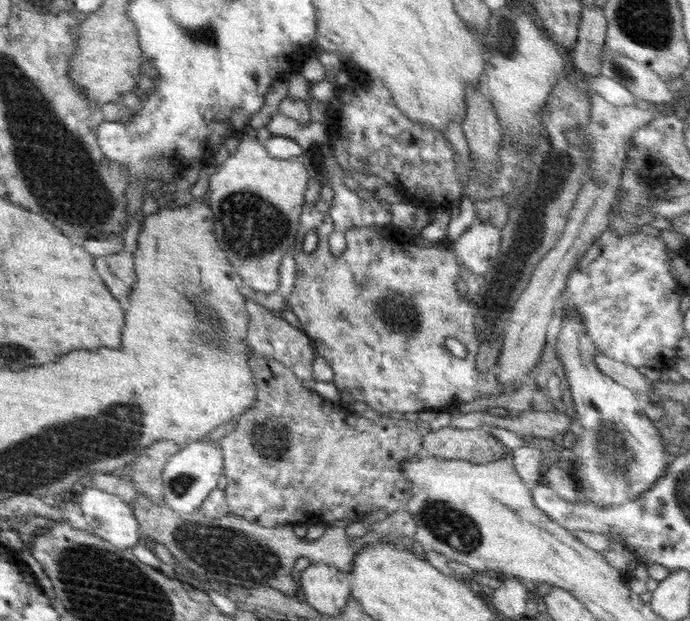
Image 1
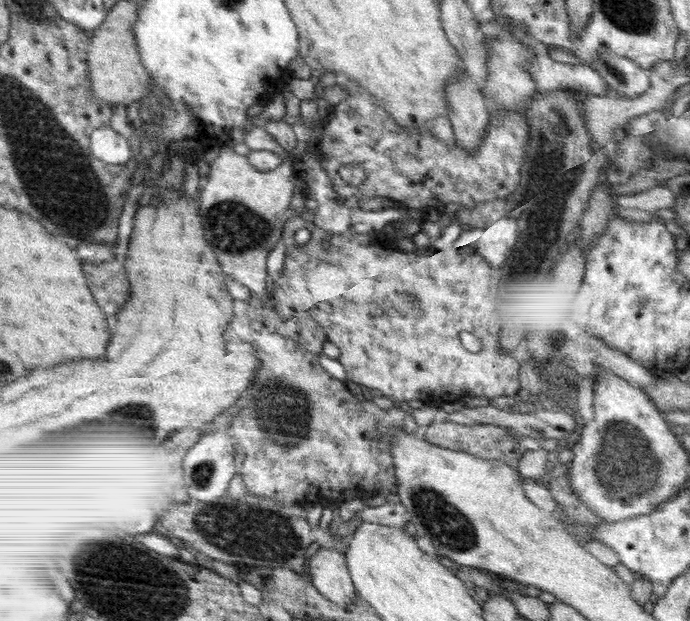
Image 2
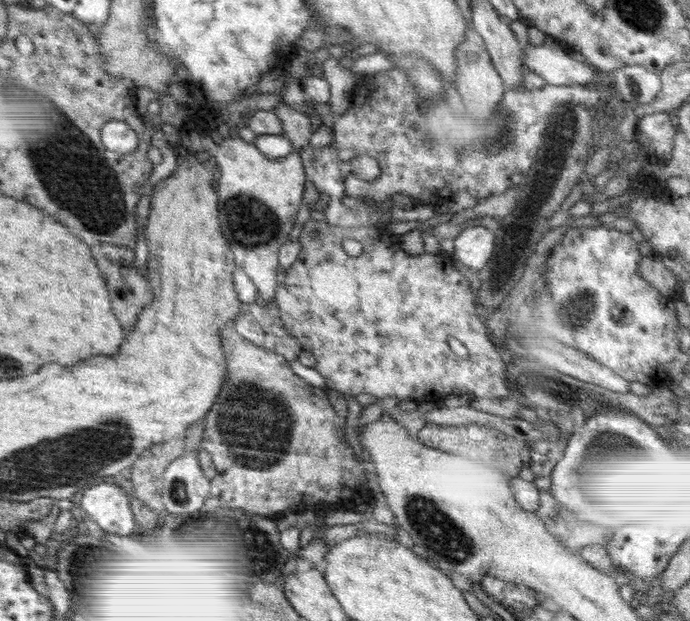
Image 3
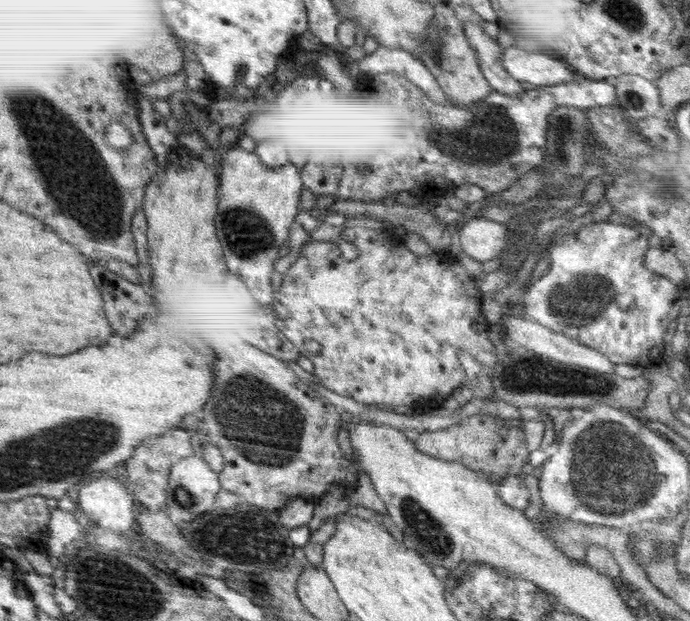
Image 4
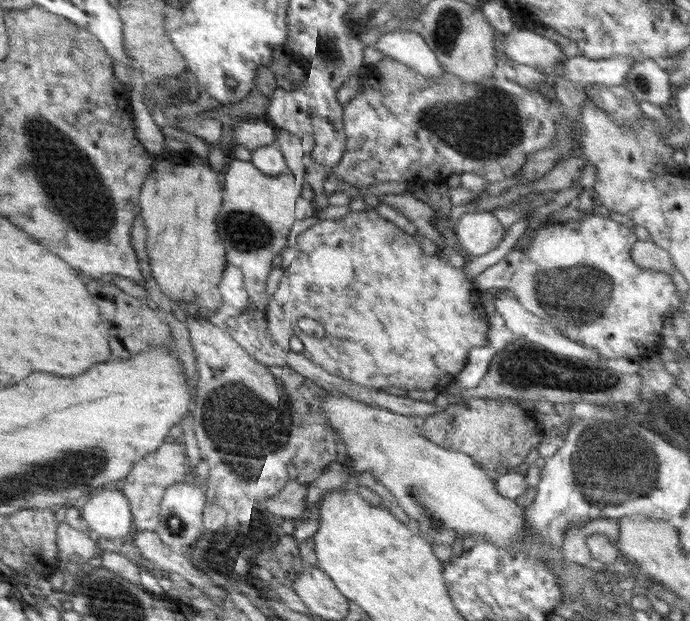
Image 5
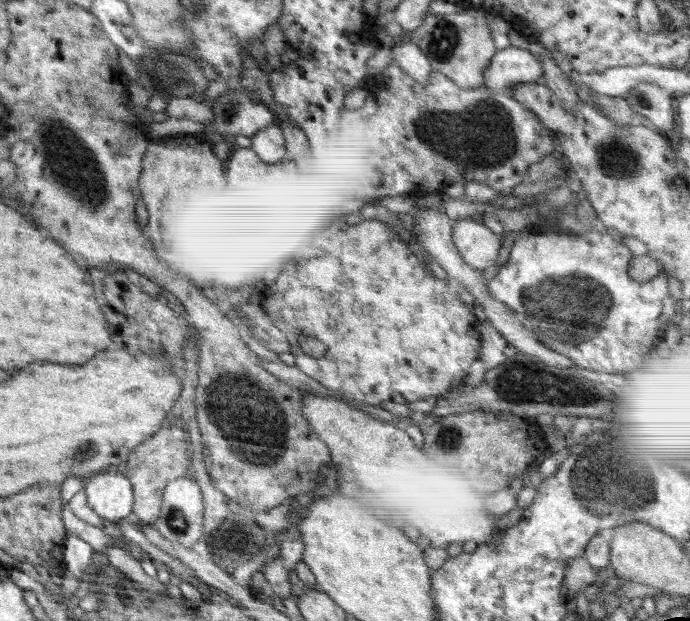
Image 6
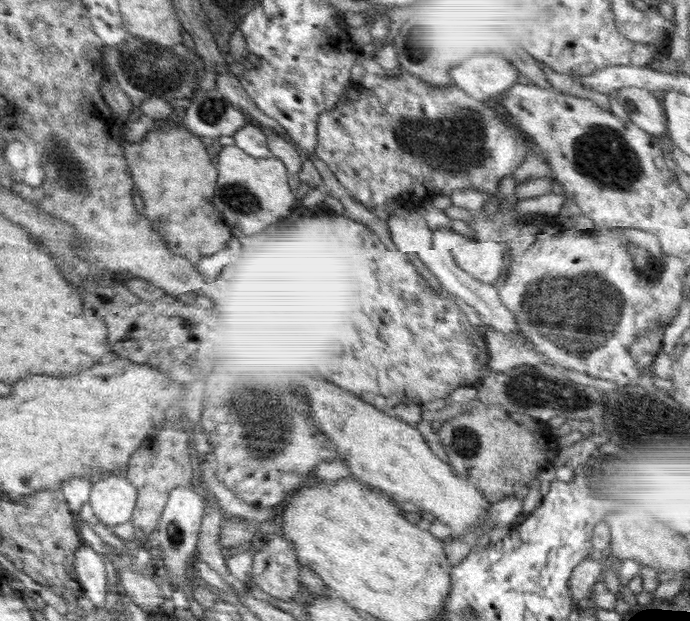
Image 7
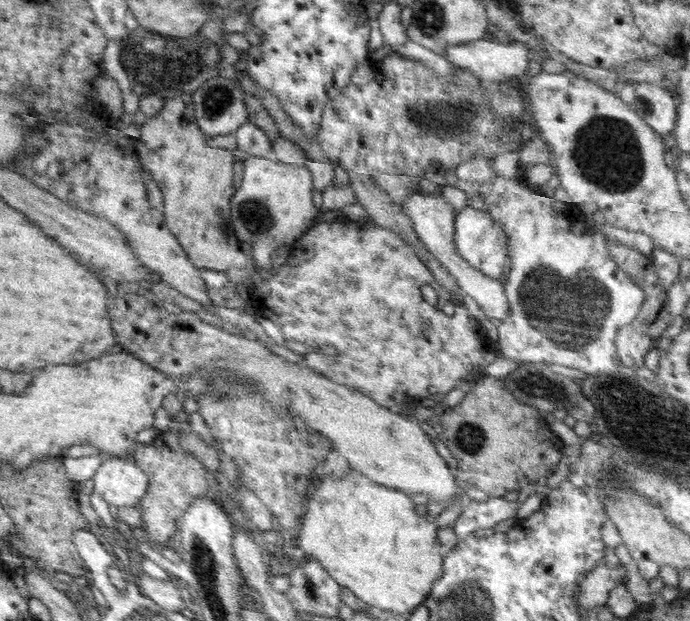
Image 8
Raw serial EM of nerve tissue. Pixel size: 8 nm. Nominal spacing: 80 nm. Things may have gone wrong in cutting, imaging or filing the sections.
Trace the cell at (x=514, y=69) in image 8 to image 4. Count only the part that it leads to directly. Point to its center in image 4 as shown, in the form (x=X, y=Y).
(x=539, y=70)

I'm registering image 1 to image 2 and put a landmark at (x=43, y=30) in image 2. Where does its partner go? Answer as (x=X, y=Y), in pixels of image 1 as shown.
(x=43, y=18)

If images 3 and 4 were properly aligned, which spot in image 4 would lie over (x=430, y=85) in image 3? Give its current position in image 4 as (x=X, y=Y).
(x=418, y=88)

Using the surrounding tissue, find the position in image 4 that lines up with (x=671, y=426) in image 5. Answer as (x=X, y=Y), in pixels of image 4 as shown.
(x=668, y=432)

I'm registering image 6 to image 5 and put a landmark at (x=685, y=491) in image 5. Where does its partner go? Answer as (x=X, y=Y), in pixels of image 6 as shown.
(x=683, y=505)

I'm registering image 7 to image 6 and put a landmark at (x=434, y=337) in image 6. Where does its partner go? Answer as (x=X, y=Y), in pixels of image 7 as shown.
(x=440, y=343)

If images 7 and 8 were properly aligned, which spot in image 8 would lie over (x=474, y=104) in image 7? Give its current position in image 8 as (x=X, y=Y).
(x=484, y=87)

